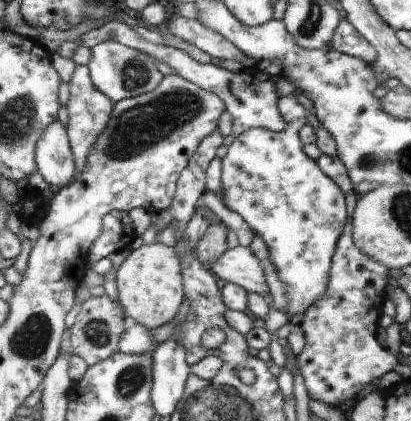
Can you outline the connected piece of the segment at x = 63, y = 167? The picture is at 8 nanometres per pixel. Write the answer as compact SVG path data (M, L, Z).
M59 120L44 129L35 148L38 172L50 187L61 189L76 176L74 151L71 149L67 129Z

